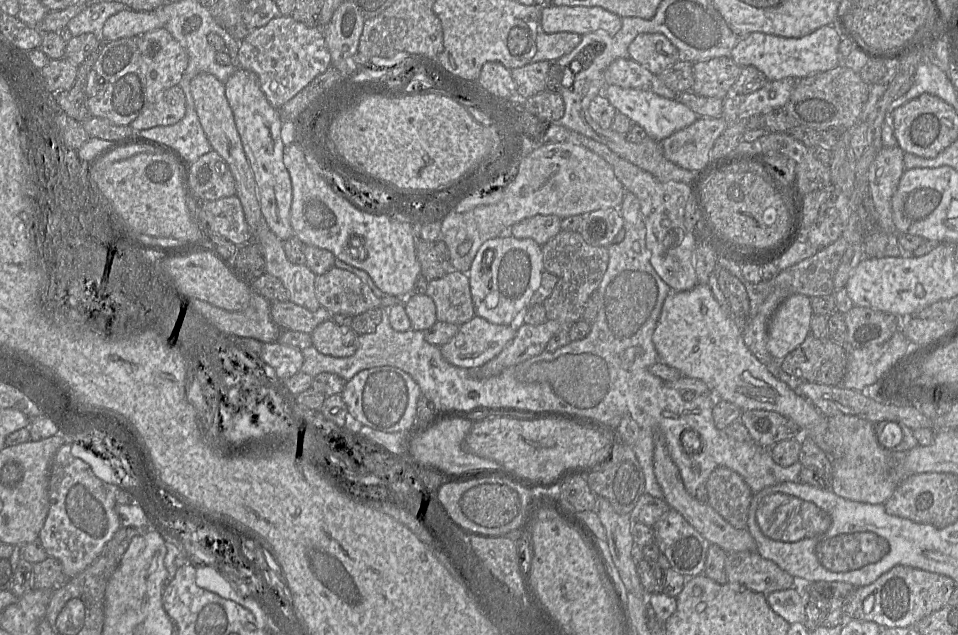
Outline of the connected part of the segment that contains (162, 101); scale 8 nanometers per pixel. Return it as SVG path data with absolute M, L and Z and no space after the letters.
M176 85L158 95L155 102L145 104L137 118L129 125L136 131L171 126L182 120L185 112L185 95Z

